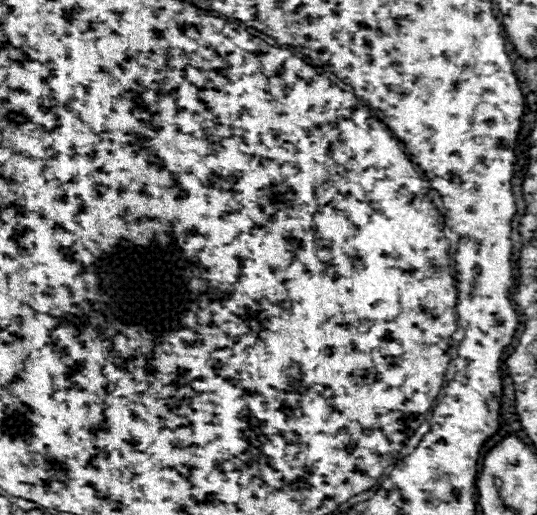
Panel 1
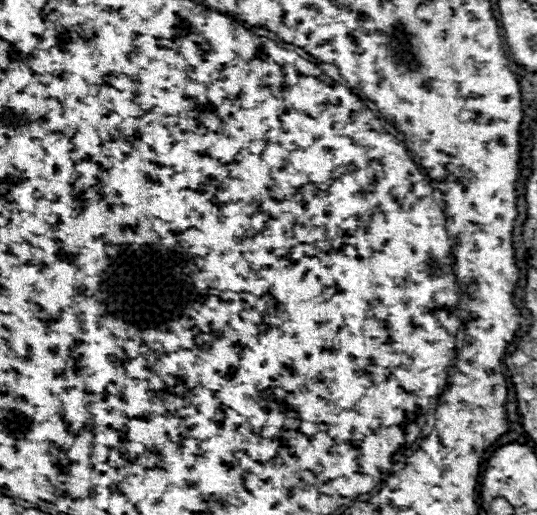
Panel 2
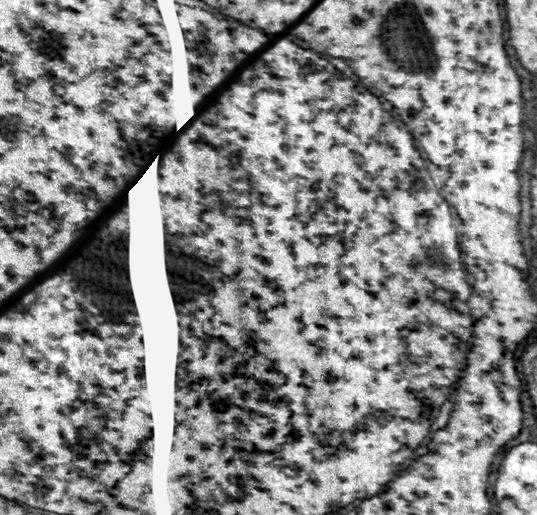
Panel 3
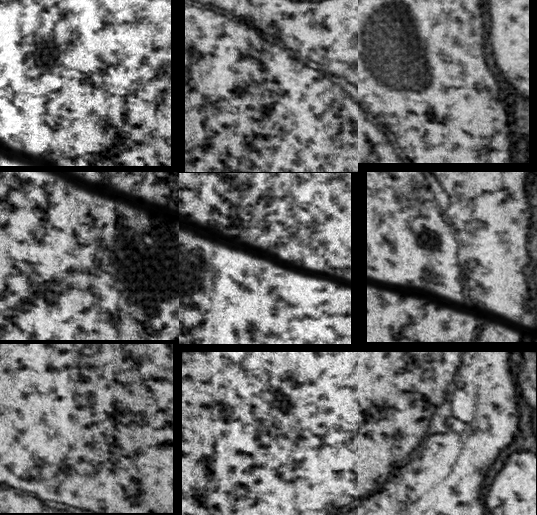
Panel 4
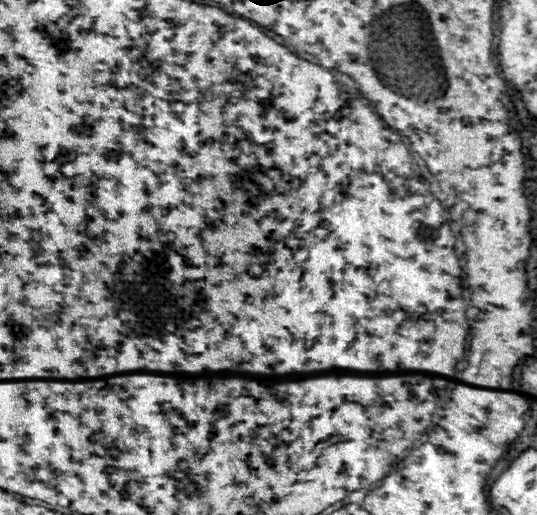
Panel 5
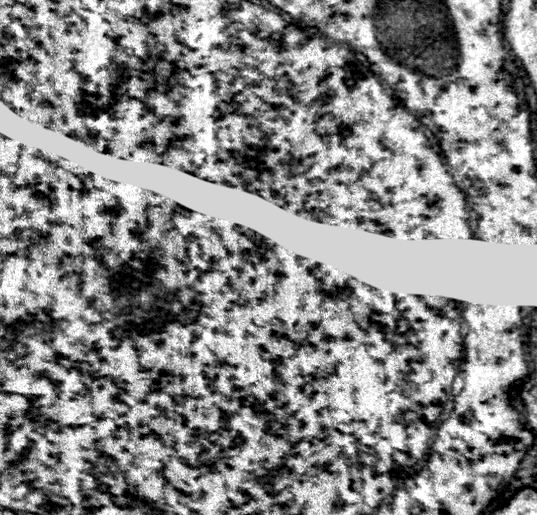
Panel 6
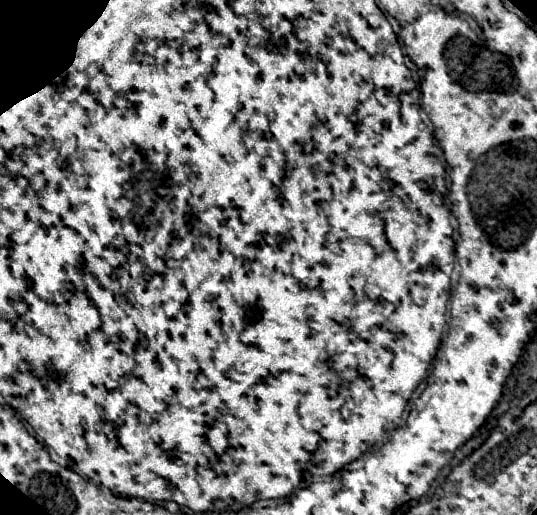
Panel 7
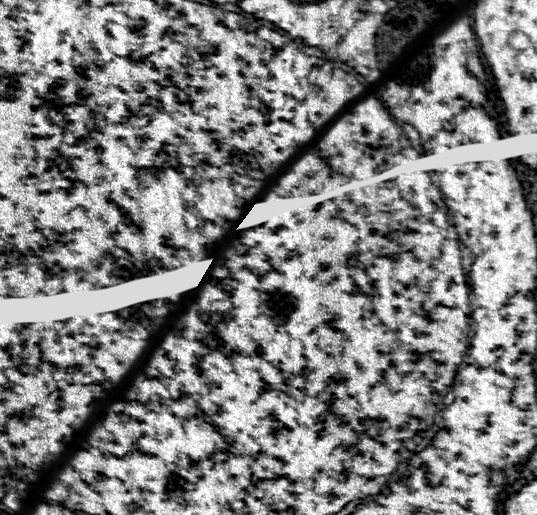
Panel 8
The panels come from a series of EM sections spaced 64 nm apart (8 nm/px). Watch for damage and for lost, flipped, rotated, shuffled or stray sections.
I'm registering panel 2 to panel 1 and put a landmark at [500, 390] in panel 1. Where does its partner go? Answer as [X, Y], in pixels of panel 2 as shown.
[500, 390]

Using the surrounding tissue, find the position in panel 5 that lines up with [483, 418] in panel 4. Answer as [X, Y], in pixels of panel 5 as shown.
[483, 410]

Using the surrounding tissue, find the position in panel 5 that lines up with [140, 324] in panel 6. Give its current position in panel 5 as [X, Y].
[144, 322]

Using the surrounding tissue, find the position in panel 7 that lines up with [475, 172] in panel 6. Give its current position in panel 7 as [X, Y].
[461, 338]

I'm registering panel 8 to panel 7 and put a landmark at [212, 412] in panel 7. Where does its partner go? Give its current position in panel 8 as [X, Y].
[317, 410]

